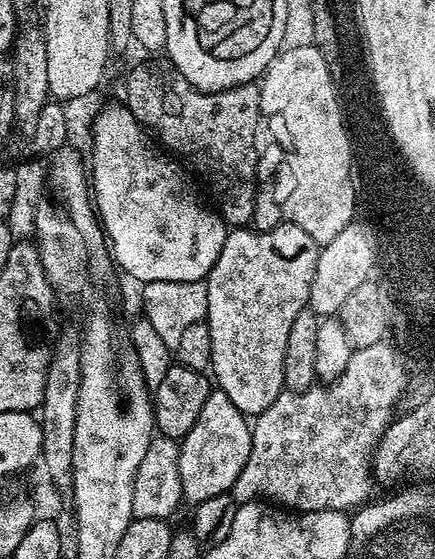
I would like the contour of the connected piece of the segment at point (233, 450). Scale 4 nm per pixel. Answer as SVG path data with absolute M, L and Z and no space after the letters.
M212 389L209 393L209 401L205 401L201 413L197 416L197 422L193 424L193 429L189 429L189 433L179 443L179 472L184 504L198 505L209 501L209 497L217 497L230 492L241 469L245 469L245 461L249 461L251 428L252 424L248 416L242 415L237 405L233 405L233 401L229 401L229 397L225 397L223 391Z

